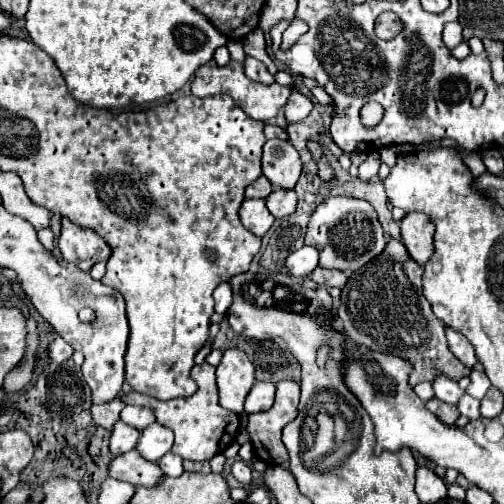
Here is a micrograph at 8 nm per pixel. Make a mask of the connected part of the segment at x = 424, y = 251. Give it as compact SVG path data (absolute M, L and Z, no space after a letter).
M410 212L400 222L402 242L408 254L424 266L434 254L434 224L422 212Z

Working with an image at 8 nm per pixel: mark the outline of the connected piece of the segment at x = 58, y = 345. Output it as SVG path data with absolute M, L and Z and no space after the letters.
M60 336L50 344L50 348L48 348L48 356L50 356L50 360L52 362L66 362L70 356L72 356L72 346L68 344L68 342L64 342Z

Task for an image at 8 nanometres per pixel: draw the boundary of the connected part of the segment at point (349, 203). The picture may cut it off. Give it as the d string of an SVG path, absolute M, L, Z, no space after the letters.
M332 196L322 204L318 204L318 208L314 210L308 222L304 242L320 252L318 266L342 270L342 272L360 270L364 264L376 258L386 246L384 230L378 222L376 210L366 200L348 198L348 196Z

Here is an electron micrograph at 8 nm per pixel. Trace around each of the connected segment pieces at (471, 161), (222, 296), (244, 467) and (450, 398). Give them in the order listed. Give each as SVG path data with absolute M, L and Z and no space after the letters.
M469 152L468 155L463 158L463 161L474 177L478 177L486 172L482 157L477 152Z
M222 282L216 290L214 290L214 300L216 300L216 312L218 314L226 314L226 310L232 304L232 290L228 282Z
M243 460L235 461L231 467L232 475L245 486L250 485L252 479L252 469Z
M438 374L438 376L436 376L434 392L436 392L436 398L438 398L438 400L448 402L448 404L458 404L460 396L464 394L464 390L460 390L458 382L452 380L452 378L448 378L446 374Z

